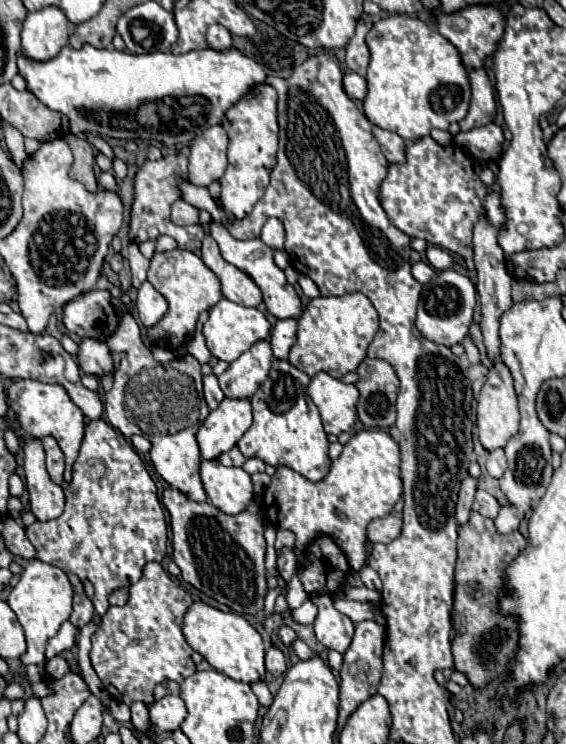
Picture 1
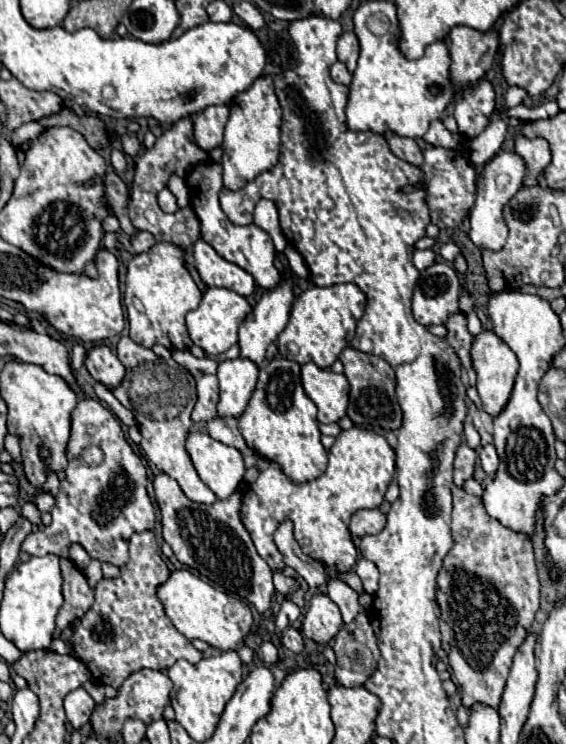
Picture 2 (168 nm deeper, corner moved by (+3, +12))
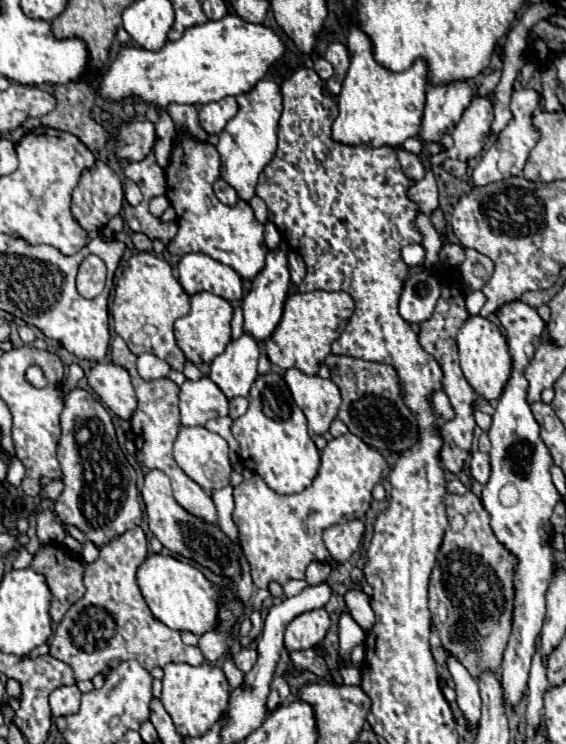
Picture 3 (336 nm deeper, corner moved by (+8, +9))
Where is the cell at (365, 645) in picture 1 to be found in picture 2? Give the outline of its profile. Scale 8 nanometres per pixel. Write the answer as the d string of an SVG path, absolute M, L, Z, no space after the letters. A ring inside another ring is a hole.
M359 612L353 622L341 628L341 632L335 636L333 650L337 656L335 682L345 688L363 686L379 662L377 636L365 612Z

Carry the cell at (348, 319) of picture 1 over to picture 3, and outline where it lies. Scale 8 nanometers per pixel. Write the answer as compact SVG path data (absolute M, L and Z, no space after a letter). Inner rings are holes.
M312 291L312 293L294 293L284 303L284 313L270 335L264 341L266 355L272 365L280 369L296 367L306 375L316 375L326 355L330 353L332 341L340 337L350 315L354 313L354 301L344 291Z

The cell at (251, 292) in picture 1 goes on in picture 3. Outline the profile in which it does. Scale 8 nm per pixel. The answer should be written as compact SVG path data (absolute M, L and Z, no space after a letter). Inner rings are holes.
M188 253L180 259L178 281L188 295L210 291L228 303L242 299L242 279L238 273L204 253Z

